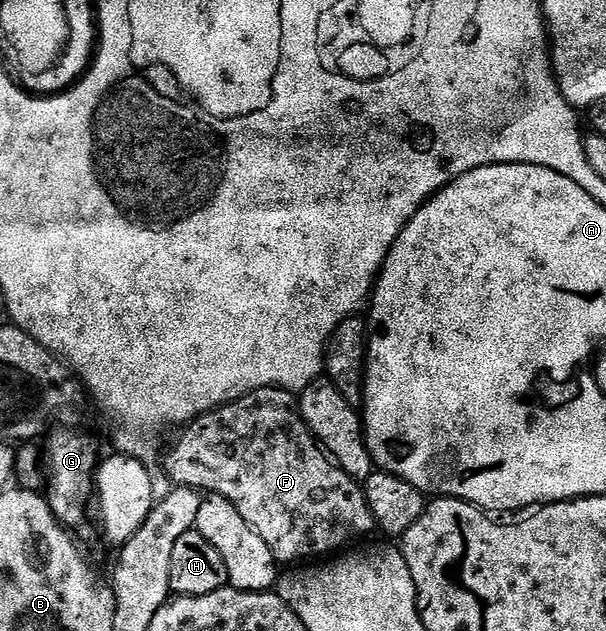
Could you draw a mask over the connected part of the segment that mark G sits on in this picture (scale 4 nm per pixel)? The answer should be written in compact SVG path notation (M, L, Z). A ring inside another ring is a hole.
M55 429L47 434L44 449L42 445L42 473L46 478L46 489L48 485L46 500L60 524L77 531L88 521L88 500L93 500L96 488L96 445L76 429Z

